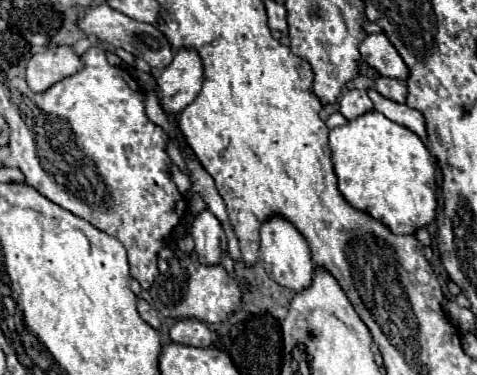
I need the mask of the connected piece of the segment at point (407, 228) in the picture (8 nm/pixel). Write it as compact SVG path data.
M368 111L358 119L330 131L332 163L344 199L390 227L392 233L410 233L436 217L436 179L430 151L408 127Z

